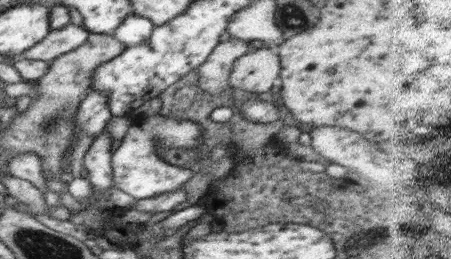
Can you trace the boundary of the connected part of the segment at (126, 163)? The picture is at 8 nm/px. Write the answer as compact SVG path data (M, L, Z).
M156 113L153 116L135 118L134 127L128 128L126 137L121 141L120 147L111 154L111 166L115 187L142 200L157 195L174 192L182 188L195 174L186 169L166 162L157 154L156 145L169 148L169 151L181 149L196 149L204 144L202 135L205 131L203 125L192 123L190 120L178 117L166 117Z

